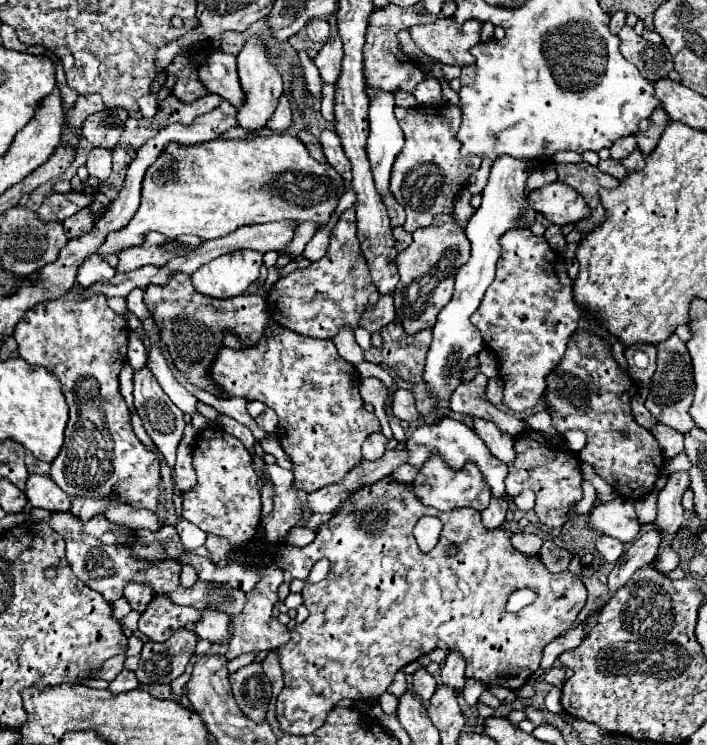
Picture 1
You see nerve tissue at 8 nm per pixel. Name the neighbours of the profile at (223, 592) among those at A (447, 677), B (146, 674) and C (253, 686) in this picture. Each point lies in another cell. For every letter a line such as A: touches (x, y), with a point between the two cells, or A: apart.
A: apart
B: apart
C: apart

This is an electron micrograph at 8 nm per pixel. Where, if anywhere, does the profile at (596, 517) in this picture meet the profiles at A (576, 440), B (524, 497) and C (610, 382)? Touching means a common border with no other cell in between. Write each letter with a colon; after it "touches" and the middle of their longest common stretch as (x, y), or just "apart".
A: apart
B: apart
C: touches (625, 497)

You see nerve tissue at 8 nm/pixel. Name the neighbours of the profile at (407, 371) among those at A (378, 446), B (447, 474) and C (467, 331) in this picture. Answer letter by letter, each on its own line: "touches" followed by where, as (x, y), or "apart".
A: apart
B: apart
C: touches (423, 370)

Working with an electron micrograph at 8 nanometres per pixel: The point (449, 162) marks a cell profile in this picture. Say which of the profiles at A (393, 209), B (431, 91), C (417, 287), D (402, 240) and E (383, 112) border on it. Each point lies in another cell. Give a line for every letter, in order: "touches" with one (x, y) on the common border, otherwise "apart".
A: touches (400, 204)
B: touches (429, 105)
C: touches (432, 220)
D: touches (406, 229)
E: touches (400, 149)

